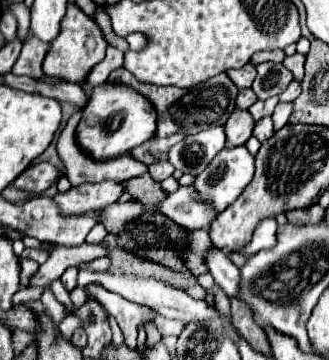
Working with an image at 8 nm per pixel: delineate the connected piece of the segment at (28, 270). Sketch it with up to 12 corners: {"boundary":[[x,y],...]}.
{"boundary":[[20,259],[22,287],[30,285],[30,277],[38,271],[38,263]]}

